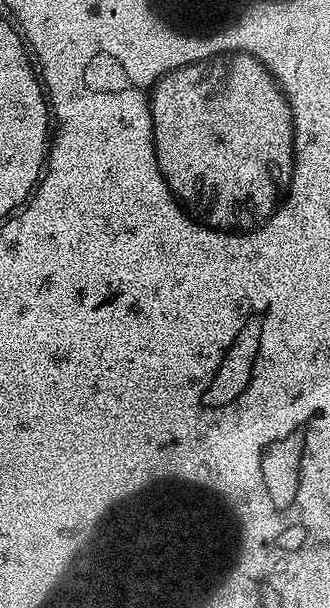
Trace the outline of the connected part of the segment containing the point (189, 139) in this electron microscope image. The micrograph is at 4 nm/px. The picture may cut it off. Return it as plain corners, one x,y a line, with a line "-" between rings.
225,52
162,76
149,93
157,166
175,199
200,224
221,232
250,232
279,207
295,169
293,114
279,82
257,58

